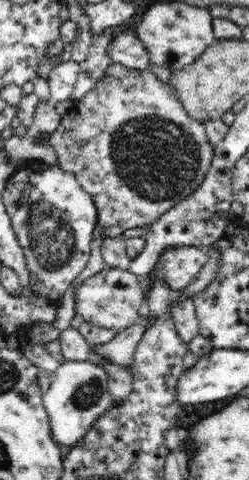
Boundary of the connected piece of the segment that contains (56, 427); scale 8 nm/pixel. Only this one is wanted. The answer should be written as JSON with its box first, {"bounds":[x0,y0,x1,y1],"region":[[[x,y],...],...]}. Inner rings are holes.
{"bounds":[42,360,115,450],"region":[[[65,360],[57,368],[53,384],[42,394],[42,399],[51,420],[51,437],[63,446],[64,450],[77,444],[87,434],[91,425],[115,406],[109,392],[110,379],[111,374],[95,362]]]}

